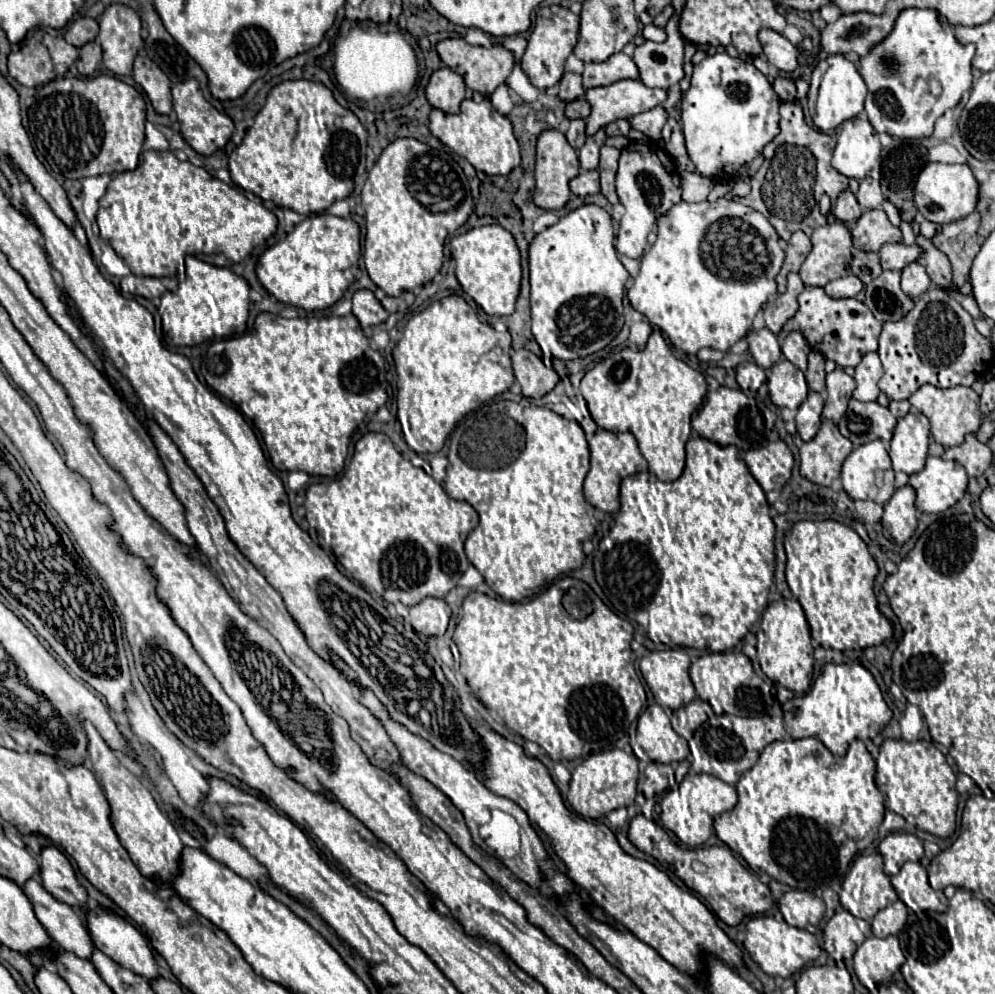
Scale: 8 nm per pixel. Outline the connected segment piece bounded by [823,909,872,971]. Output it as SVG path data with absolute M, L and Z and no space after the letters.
M841 909L827 921L823 929L823 949L835 959L839 967L851 971L855 949L870 936L869 923Z

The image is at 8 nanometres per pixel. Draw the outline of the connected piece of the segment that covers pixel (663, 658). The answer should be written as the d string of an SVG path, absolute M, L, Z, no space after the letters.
M684 648L651 651L641 659L639 669L655 703L663 709L677 711L695 699L695 687L689 679L689 655Z

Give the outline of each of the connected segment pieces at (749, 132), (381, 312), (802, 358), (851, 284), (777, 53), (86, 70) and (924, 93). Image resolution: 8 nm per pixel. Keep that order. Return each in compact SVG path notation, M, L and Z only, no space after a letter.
M715 53L705 57L701 63L693 67L691 87L683 95L681 103L681 121L683 121L683 135L685 145L691 161L695 163L697 171L705 177L713 179L731 179L733 173L761 155L763 147L777 135L779 131L779 99L771 87L771 83L763 77L761 71L755 69L753 63L745 63L741 59L733 59L727 53Z
M359 289L353 295L353 315L359 319L361 327L375 327L381 325L389 313L385 311L385 307L377 301L377 297L373 295L373 291L367 289Z
M791 331L791 333L785 337L785 341L783 341L783 345L781 345L781 351L783 351L783 355L785 355L795 367L799 367L801 371L807 369L807 355L809 355L811 347L809 347L807 339L805 339L799 331Z
M855 275L849 277L841 277L841 279L833 279L827 287L825 293L833 299L843 299L843 297L855 297L859 291L863 289L861 279L857 279Z
M761 29L759 31L759 41L763 45L763 55L771 65L775 65L779 71L791 73L797 69L797 47L791 45L783 35L771 31L771 29Z
M91 41L79 49L79 59L77 59L77 69L81 75L91 75L101 61L101 47L97 41Z
M903 9L893 31L859 59L859 73L867 85L865 113L869 115L873 129L901 139L931 137L937 117L941 117L947 109L953 109L961 101L961 95L971 89L973 53L975 47L959 43L953 35L953 25L945 23L935 9Z

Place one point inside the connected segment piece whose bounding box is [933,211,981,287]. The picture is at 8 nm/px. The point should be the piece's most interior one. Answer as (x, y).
(958, 240)

